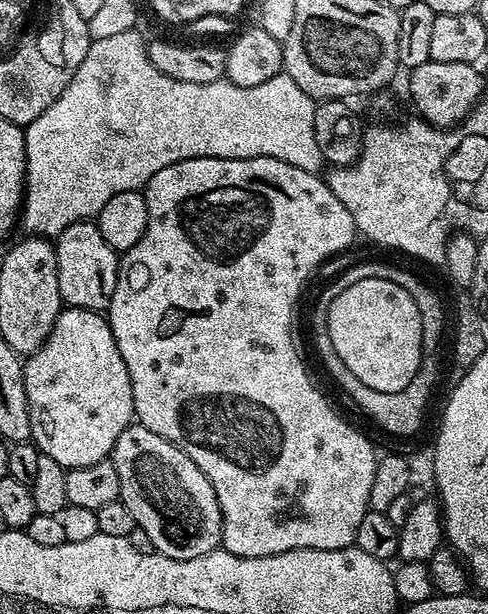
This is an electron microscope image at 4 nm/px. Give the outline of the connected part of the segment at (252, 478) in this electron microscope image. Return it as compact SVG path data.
M270 157L183 159L179 163L171 163L171 167L163 167L163 171L155 171L143 192L147 203L147 231L143 231L143 239L139 239L135 247L120 254L115 295L111 295L107 310L107 320L115 335L119 355L123 355L127 375L131 375L136 420L147 427L147 431L155 431L155 435L163 435L163 439L175 443L175 447L182 449L187 459L191 459L191 463L207 475L219 499L221 545L227 552L240 557L270 557L292 549L350 548L356 542L359 522L365 513L370 512L371 479L375 479L378 454L373 453L372 443L355 426L348 425L313 386L305 370L305 361L297 350L297 341L293 338L293 312L309 276L328 257L343 252L355 238L351 211L335 199L324 176Z

